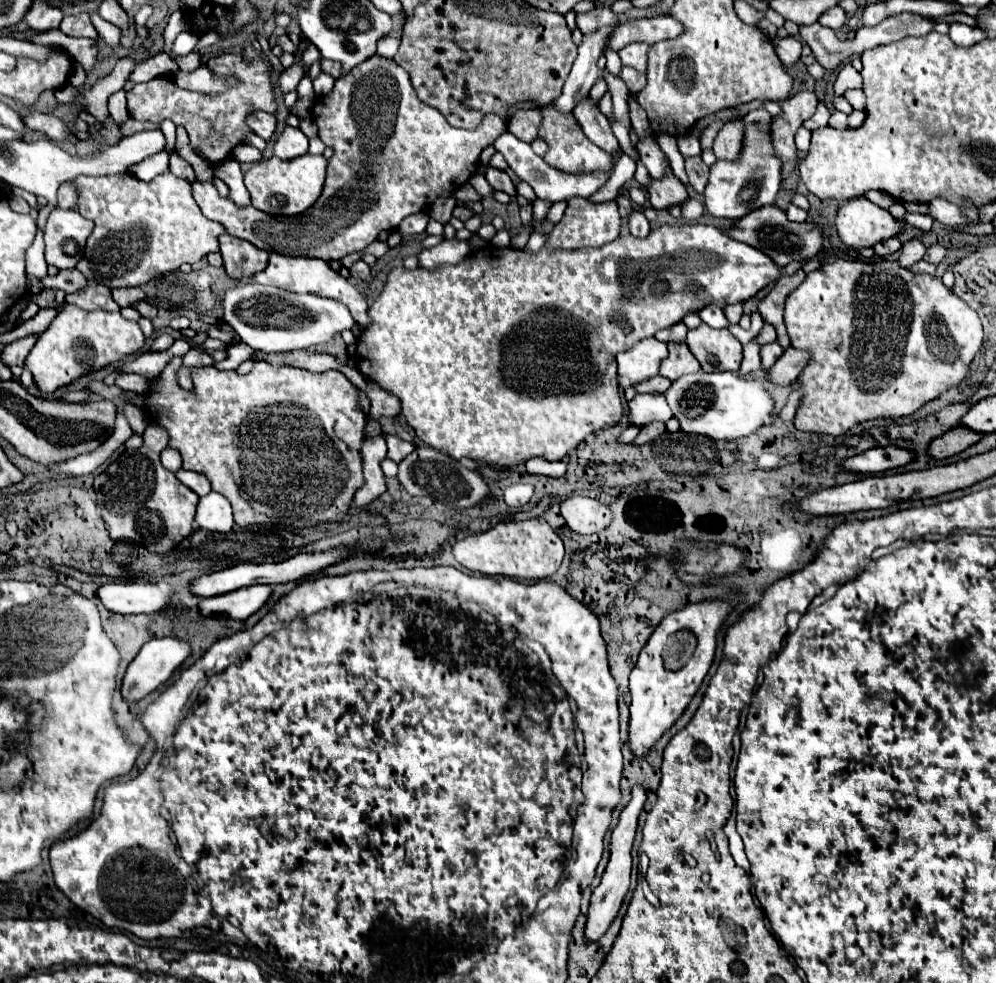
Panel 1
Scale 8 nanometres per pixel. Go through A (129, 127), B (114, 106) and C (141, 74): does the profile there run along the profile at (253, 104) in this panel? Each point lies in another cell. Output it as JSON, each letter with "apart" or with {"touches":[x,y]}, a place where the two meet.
{"A":{"touches":[144,120]},"B":{"touches":[126,105]},"C":{"touches":[154,77]}}

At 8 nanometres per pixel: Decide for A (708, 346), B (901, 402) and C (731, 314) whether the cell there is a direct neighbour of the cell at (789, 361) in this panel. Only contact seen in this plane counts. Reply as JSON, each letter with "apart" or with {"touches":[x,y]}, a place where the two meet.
{"A":"apart","B":{"touches":[806,362]},"C":"apart"}

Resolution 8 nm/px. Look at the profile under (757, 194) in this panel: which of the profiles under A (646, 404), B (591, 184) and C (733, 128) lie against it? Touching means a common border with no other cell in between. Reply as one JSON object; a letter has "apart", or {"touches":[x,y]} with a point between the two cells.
{"A":"apart","B":"apart","C":{"touches":[742,146]}}

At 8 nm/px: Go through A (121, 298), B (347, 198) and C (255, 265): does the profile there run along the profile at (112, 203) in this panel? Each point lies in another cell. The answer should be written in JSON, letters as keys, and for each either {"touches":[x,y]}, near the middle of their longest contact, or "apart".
{"A":{"touches":[124,287]},"B":{"touches":[203,213]},"C":{"touches":[219,241]}}

